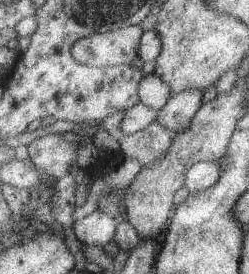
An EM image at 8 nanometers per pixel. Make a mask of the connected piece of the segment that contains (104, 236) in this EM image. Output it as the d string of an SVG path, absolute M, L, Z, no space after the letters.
M97 208L92 214L76 218L73 230L82 245L104 246L115 240L119 219Z

